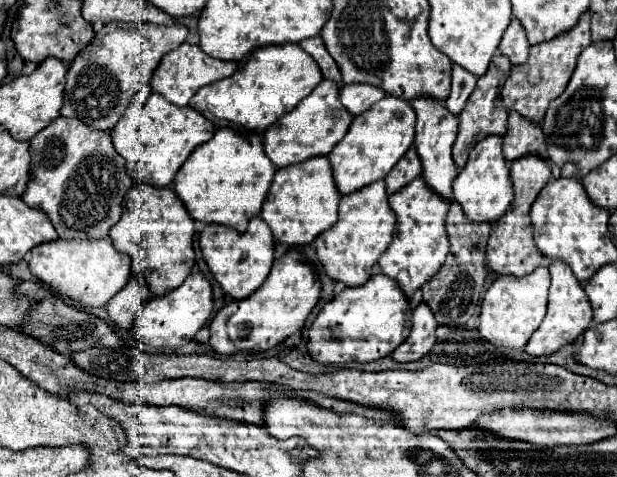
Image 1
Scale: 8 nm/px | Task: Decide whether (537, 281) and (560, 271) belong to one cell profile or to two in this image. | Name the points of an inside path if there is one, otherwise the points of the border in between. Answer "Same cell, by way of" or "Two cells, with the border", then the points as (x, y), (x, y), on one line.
Two cells, with the border (524, 350), (525, 345), (533, 336), (533, 333), (541, 326), (546, 315), (551, 282), (550, 271), (547, 265)

